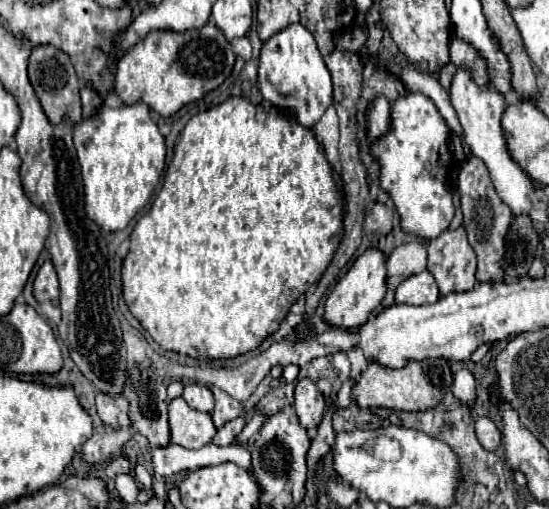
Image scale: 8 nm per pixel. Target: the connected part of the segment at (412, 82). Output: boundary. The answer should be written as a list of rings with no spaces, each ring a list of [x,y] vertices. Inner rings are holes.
[[[401,67],[399,71],[399,77],[401,77],[401,83],[409,89],[409,91],[419,91],[419,93],[425,93],[427,97],[431,97],[437,105],[437,109],[441,111],[443,119],[447,121],[447,127],[455,133],[455,135],[463,135],[461,131],[461,123],[457,119],[457,113],[449,101],[449,95],[447,91],[439,85],[437,79],[433,79],[431,75],[425,75],[425,73],[419,73],[417,69],[413,67]]]

